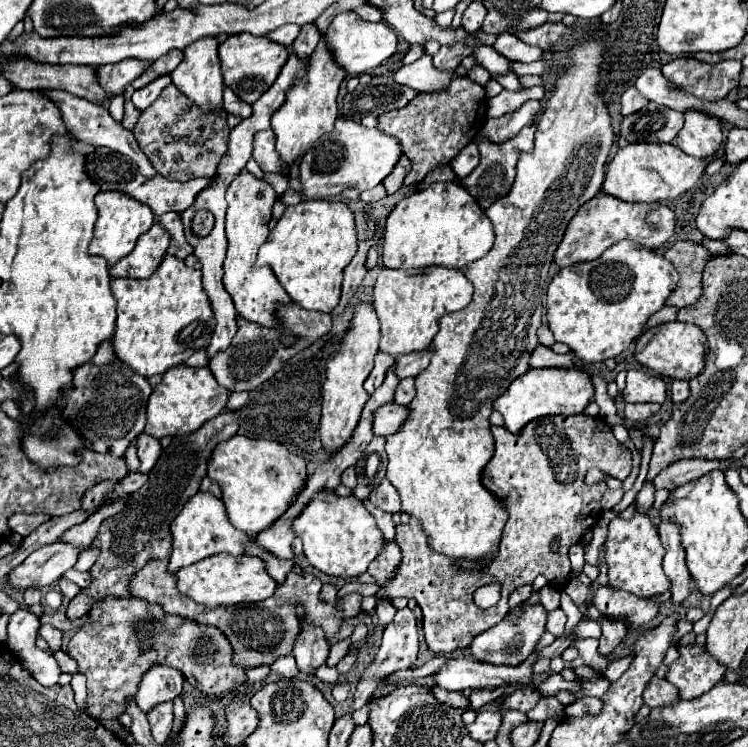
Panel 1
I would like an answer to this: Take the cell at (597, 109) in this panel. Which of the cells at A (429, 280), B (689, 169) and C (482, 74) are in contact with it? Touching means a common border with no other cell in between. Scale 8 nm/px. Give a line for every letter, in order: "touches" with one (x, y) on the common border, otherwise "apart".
A: touches (455, 311)
B: touches (604, 176)
C: apart

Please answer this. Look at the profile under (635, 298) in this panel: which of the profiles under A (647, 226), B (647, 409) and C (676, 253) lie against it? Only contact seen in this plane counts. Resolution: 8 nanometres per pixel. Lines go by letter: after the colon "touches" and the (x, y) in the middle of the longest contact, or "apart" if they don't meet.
A: touches (608, 248)
B: apart
C: touches (678, 276)

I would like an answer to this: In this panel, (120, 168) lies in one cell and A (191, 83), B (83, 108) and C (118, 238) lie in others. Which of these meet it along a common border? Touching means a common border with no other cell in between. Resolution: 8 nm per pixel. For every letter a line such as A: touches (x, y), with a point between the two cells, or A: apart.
A: apart
B: touches (129, 158)
C: touches (133, 198)

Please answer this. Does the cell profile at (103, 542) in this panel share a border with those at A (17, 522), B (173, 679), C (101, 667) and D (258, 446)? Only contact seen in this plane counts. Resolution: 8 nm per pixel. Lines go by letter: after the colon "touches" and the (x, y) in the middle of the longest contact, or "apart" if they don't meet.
A: apart
B: apart
C: touches (106, 596)
D: touches (213, 451)

